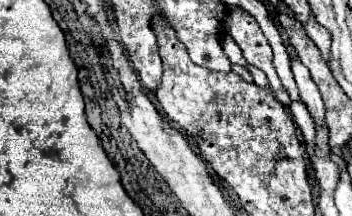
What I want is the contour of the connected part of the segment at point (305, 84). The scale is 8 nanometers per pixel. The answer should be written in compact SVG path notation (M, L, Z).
M291 58L291 70L293 70L295 82L297 82L299 94L301 94L303 102L307 104L311 116L315 116L321 124L325 124L325 106L323 106L323 100L321 100L321 94L319 94L315 82L311 80L309 70L297 58Z

